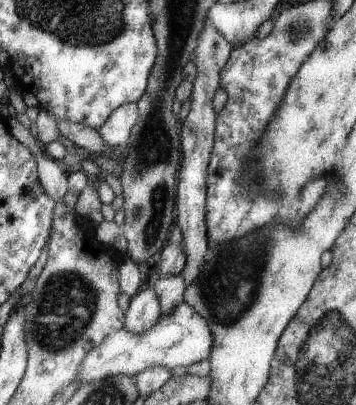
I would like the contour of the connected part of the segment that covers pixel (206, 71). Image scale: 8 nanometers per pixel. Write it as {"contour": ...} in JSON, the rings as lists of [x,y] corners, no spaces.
{"contour":[[[209,22],[200,33],[200,39],[195,51],[195,58],[191,60],[197,67],[198,76],[193,82],[193,93],[190,97],[190,112],[181,124],[181,147],[184,150],[183,165],[180,167],[180,181],[177,194],[178,218],[177,225],[183,234],[182,248],[187,256],[185,269],[181,272],[185,285],[195,282],[210,254],[208,246],[207,228],[207,185],[208,165],[212,151],[215,149],[216,113],[212,106],[214,94],[221,87],[221,72],[228,65],[232,51],[235,49],[219,31]]]}

